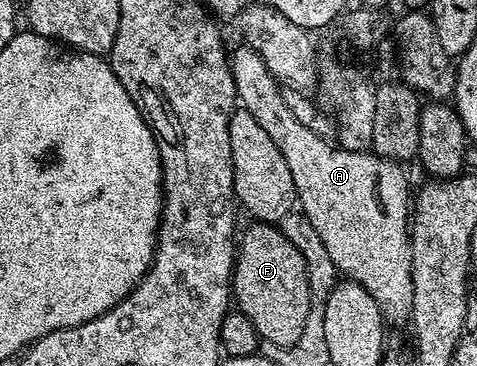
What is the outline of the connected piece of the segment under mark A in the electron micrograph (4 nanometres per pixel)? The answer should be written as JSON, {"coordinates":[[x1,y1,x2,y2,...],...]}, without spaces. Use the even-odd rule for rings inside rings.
{"coordinates":[[241,44,234,54,232,51,229,67,235,80,240,109,251,112,251,116,255,116,255,120,259,120,260,126,267,131,267,136,275,140,279,152,283,152,287,168,291,168,291,180,295,180,299,210,319,234,323,247,337,270,348,281,358,282,363,288,367,288,367,292,371,292,386,323,408,323,413,313,411,190,409,194,409,186,401,175,402,167,396,161,382,158,369,150,338,148,332,141,325,141,311,132,310,128,299,124,284,104,277,79,269,73,263,56,259,56,259,52,255,52,252,46]]}

